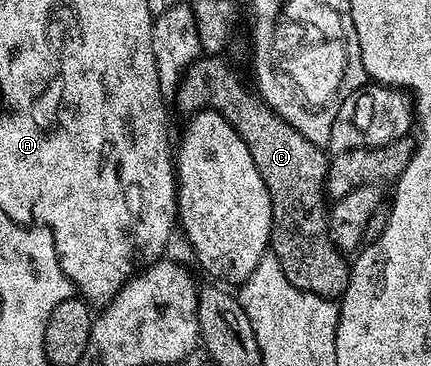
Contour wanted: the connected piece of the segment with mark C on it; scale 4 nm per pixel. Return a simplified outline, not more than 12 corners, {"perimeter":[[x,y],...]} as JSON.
{"perimeter":[[199,56],[175,98],[215,109],[273,200],[272,256],[295,287],[340,298],[331,236],[330,158]]}

